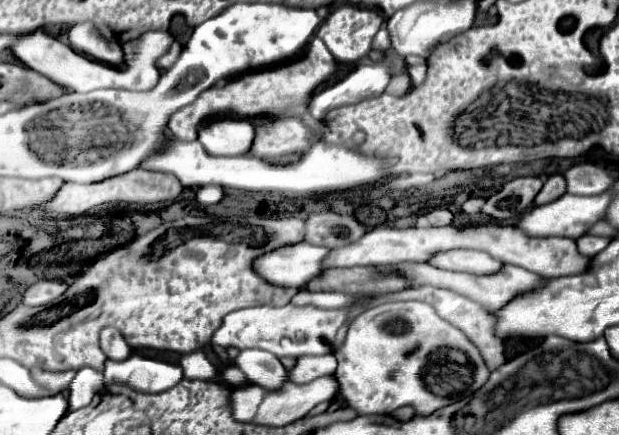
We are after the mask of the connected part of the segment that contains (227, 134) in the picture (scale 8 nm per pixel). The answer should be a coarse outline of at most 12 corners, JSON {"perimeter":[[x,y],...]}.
{"perimeter":[[245,119],[207,125],[201,145],[209,155],[245,155],[255,129]]}

